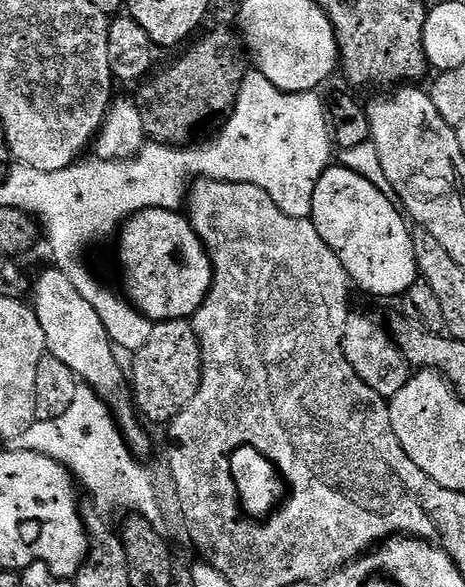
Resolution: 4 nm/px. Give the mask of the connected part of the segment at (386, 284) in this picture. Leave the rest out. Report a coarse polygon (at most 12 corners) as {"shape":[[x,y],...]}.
{"shape":[[331,164],[309,216],[351,283],[378,298],[419,277],[403,211]]}

